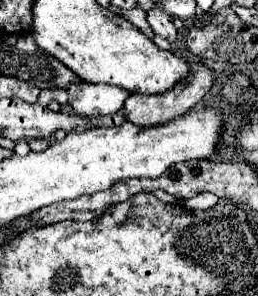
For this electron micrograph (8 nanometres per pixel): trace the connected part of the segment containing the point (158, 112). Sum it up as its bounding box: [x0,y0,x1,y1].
[124,59,216,127]

